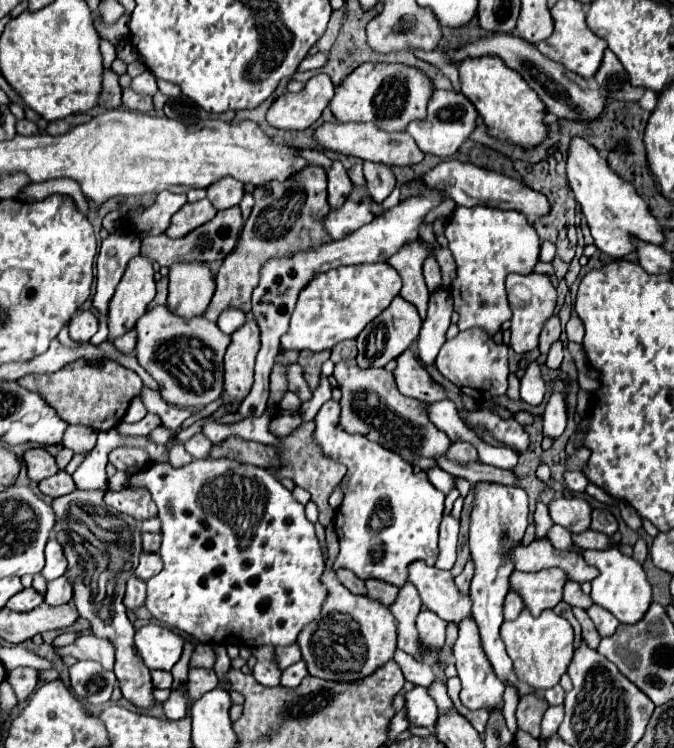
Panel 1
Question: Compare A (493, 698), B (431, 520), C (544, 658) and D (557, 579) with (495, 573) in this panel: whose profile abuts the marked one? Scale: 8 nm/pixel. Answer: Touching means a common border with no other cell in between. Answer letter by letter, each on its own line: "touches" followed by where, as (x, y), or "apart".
A: touches (485, 651)
B: apart
C: touches (511, 661)
D: touches (508, 579)

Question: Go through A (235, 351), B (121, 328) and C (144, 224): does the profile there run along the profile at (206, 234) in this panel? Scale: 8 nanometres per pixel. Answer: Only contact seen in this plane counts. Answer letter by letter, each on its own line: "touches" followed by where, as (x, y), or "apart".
A: apart
B: touches (148, 257)
C: touches (152, 234)

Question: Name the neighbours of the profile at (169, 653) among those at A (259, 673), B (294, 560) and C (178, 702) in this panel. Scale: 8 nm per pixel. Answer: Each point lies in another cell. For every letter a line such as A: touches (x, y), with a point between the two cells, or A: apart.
A: apart
B: touches (169, 627)
C: apart

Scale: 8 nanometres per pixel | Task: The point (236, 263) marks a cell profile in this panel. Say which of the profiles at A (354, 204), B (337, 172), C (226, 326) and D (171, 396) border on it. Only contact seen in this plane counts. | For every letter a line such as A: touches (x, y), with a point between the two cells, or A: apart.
A: touches (323, 226)
B: touches (326, 191)
C: touches (227, 308)
D: touches (209, 319)

